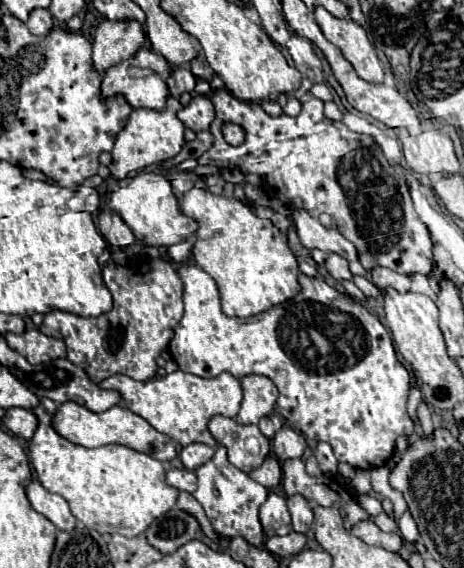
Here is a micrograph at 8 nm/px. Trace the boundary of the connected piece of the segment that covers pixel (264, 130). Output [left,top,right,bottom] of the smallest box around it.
[199,88,433,274]

